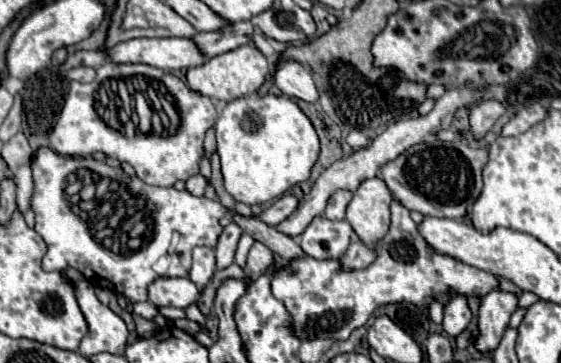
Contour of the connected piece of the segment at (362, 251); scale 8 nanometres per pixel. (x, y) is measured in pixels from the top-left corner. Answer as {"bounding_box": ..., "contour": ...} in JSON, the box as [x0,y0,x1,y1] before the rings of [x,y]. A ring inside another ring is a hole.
{"bounding_box":[342,239,376,269],"contour":[[[354,239],[348,251],[344,253],[342,263],[346,269],[362,269],[362,267],[368,267],[374,259],[376,259],[376,245],[366,247],[366,243],[362,243],[360,239]]]}

